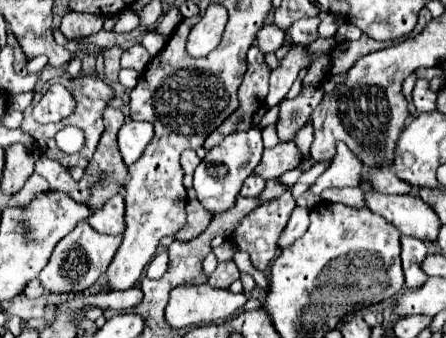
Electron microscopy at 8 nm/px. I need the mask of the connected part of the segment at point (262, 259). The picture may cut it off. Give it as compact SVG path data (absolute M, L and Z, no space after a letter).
M288 191L282 197L276 197L272 201L266 201L264 205L260 205L258 209L254 209L250 215L246 215L244 221L240 221L238 229L230 235L230 241L236 243L240 251L246 251L250 255L250 261L252 261L252 265L256 269L264 271L270 265L270 261L276 257L276 253L278 253L276 241L278 241L284 225L288 223L288 217L294 211L294 207L296 207L296 201L294 201L292 193Z

